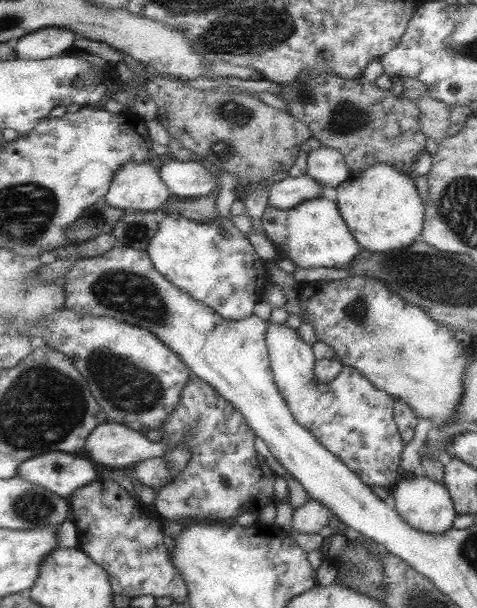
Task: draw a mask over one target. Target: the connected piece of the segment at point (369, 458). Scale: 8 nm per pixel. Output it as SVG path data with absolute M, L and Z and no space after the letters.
M268 322L266 333L271 372L287 401L293 418L302 427L351 468L363 483L392 487L400 477L397 473L404 445L393 419L395 399L377 390L361 373L343 369L329 384L319 384L314 379L315 358L313 348L298 334L297 329L286 324Z

